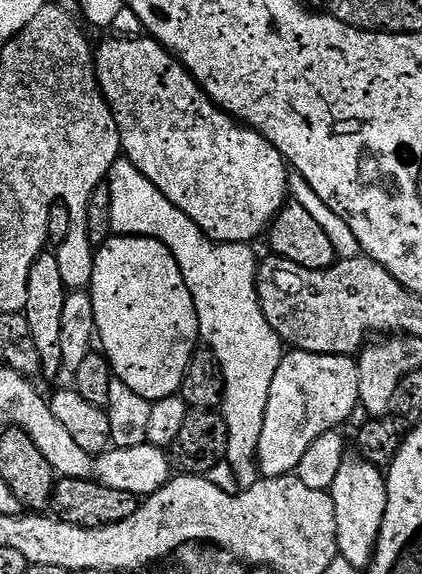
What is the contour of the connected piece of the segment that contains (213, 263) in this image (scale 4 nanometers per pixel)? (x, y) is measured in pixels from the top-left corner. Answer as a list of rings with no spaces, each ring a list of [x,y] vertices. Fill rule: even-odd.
[[[121,159],[112,164],[112,169],[108,172],[106,184],[110,191],[110,223],[112,224],[113,234],[131,235],[133,237],[154,237],[161,241],[164,246],[174,255],[174,259],[178,263],[178,267],[182,271],[182,279],[186,279],[186,287],[190,287],[190,295],[194,299],[194,307],[198,311],[198,323],[200,324],[200,335],[203,344],[207,348],[214,351],[214,355],[218,355],[218,363],[222,363],[222,371],[224,372],[224,404],[222,412],[226,419],[226,427],[228,428],[228,461],[230,467],[234,469],[235,478],[238,479],[241,489],[249,489],[254,480],[254,462],[256,459],[256,448],[258,447],[258,439],[262,435],[262,419],[266,415],[266,403],[270,395],[270,383],[274,379],[274,371],[278,371],[278,363],[285,355],[286,349],[282,344],[280,337],[270,327],[270,323],[266,323],[266,315],[262,315],[262,307],[258,299],[258,291],[256,290],[256,271],[258,268],[258,256],[252,250],[251,244],[247,245],[221,245],[218,241],[211,241],[202,230],[197,227],[190,219],[190,215],[186,215],[182,211],[178,211],[178,207],[174,207],[174,203],[170,203],[170,199],[166,199],[166,195],[162,195],[162,191],[158,191],[158,187],[154,187],[154,183],[150,183],[150,179],[146,179],[146,175],[142,175],[142,171],[138,171],[138,167],[134,167],[134,163],[130,163],[127,159]]]

